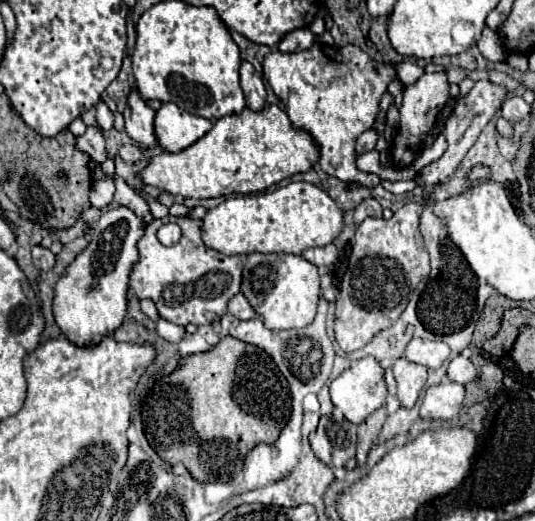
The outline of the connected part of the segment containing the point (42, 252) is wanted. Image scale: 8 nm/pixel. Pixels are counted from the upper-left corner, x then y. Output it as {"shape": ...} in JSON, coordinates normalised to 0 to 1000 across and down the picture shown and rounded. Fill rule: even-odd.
{"shape":[[[65,470],[62,474],[62,505],[65,505],[69,516],[92,520],[103,509],[103,489],[92,478],[84,478],[77,470]]]}

